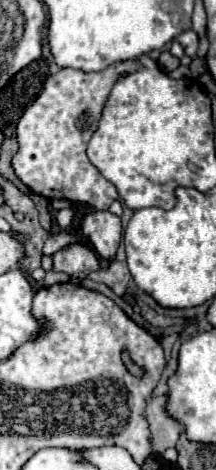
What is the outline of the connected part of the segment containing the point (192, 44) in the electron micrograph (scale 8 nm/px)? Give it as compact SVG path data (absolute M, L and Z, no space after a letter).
M186 30L186 32L182 32L176 40L184 46L186 56L190 56L190 58L196 56L196 52L198 52L198 36L196 36L194 30Z

